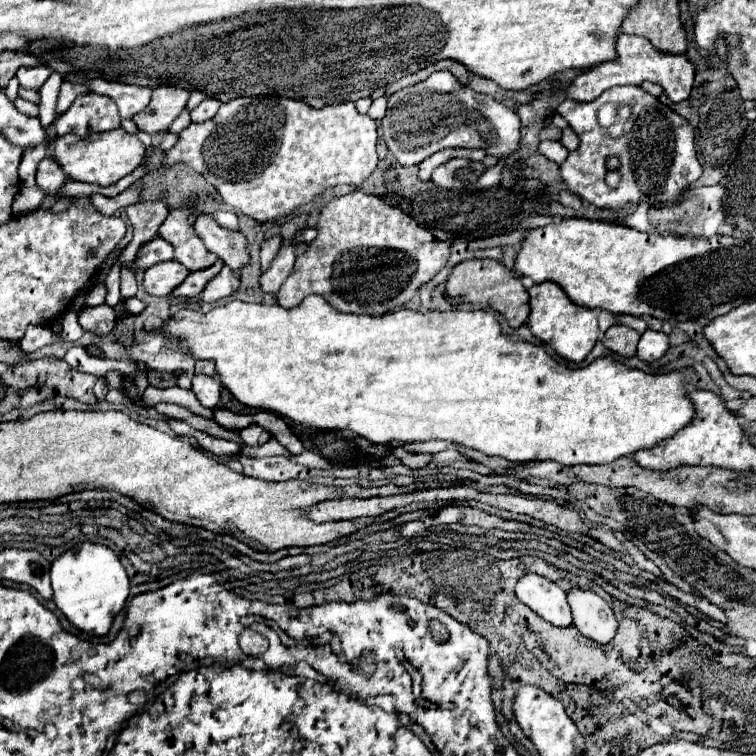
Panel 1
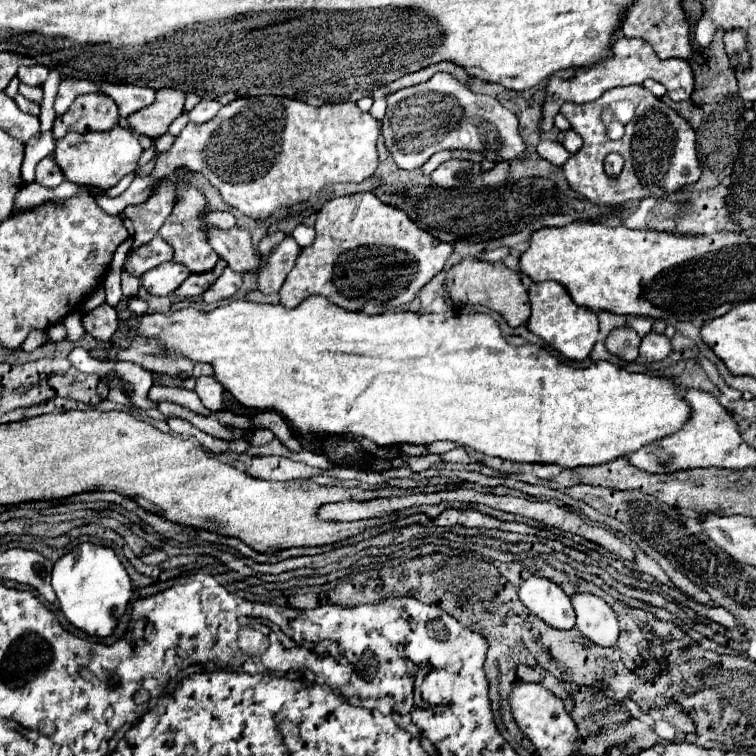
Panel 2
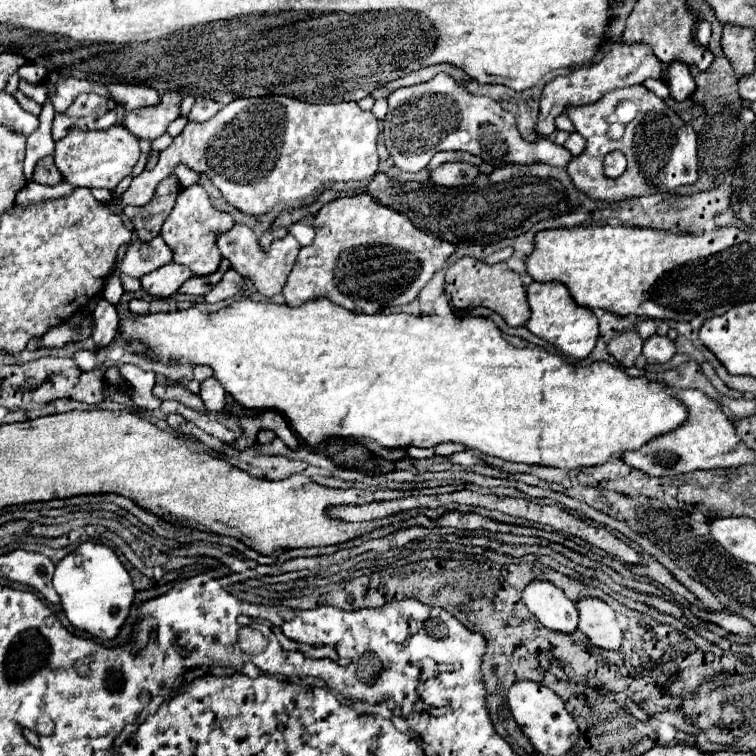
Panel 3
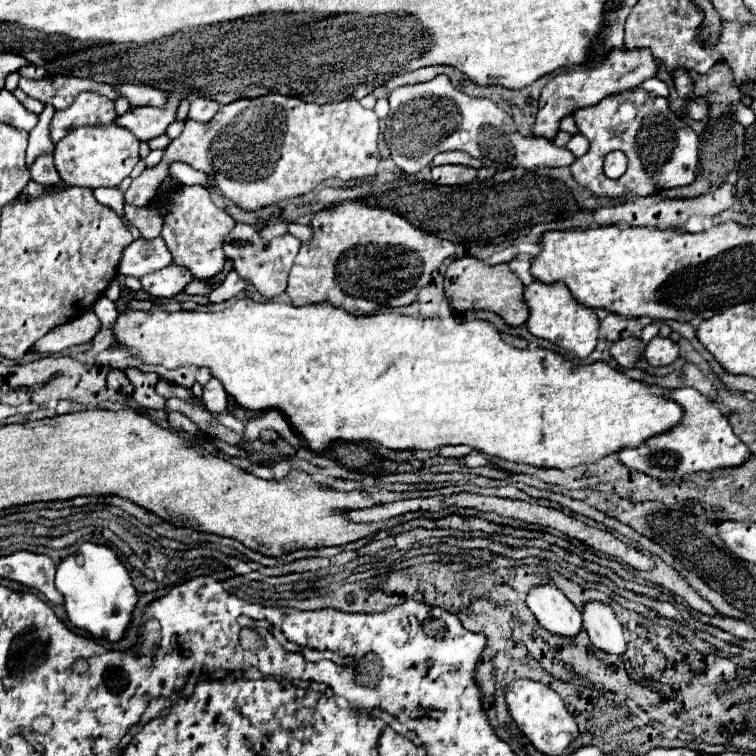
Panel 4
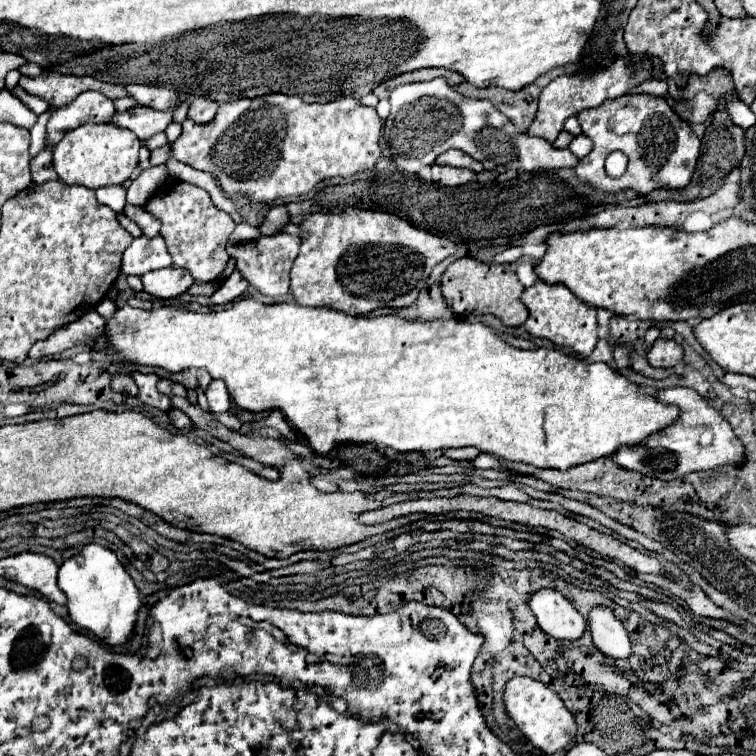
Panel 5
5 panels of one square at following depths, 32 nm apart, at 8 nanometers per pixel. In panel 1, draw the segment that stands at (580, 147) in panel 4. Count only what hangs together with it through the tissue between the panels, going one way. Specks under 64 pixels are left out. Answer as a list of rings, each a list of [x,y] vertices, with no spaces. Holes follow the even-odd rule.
[[[564,128],[560,144],[572,152],[572,150],[576,150],[576,146],[580,146],[580,138],[576,136],[576,132],[572,128]]]

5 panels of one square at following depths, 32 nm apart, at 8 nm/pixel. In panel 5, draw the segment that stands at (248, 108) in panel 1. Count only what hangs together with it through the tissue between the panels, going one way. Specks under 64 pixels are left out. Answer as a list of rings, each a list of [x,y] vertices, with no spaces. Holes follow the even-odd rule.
[[[266,94],[266,96],[256,96],[256,98],[240,98],[236,102],[228,102],[222,104],[216,112],[216,118],[210,124],[196,124],[190,118],[186,118],[182,122],[182,134],[180,138],[172,144],[172,158],[182,160],[184,164],[190,164],[196,170],[204,170],[214,174],[220,180],[220,186],[224,190],[224,194],[228,194],[230,198],[236,198],[238,194],[248,196],[254,204],[258,202],[276,202],[280,198],[288,198],[288,196],[300,196],[306,194],[308,190],[312,190],[318,182],[332,178],[332,176],[352,176],[356,172],[366,172],[366,170],[374,170],[378,158],[382,156],[380,146],[378,146],[378,138],[380,138],[380,128],[382,128],[382,118],[378,116],[378,112],[374,108],[362,106],[358,98],[342,98],[342,100],[334,100],[328,104],[306,104],[300,96],[288,96],[288,94]],[[154,166],[132,180],[126,200],[134,206],[144,206],[152,192],[166,180],[166,166]]]

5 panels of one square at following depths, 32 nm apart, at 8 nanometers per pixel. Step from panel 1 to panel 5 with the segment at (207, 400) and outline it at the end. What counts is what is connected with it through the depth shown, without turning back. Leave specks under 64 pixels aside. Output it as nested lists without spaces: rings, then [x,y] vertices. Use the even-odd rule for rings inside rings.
[[[222,380],[210,382],[210,386],[206,390],[206,398],[210,404],[210,412],[214,412],[214,414],[230,410],[230,394],[228,394],[228,388]]]

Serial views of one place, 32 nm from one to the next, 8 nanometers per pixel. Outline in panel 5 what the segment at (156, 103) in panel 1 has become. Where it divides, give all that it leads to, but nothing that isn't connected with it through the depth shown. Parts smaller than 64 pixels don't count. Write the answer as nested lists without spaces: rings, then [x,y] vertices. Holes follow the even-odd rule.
[[[128,108],[126,112],[114,112],[112,124],[118,128],[132,130],[140,140],[146,140],[154,134],[160,134],[166,130],[166,126],[172,122],[172,112],[156,112],[156,110],[142,110],[142,108]]]

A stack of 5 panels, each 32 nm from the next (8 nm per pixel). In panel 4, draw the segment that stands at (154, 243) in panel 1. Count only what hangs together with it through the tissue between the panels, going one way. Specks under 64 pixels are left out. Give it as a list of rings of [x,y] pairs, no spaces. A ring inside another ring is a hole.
[[[160,236],[152,240],[138,238],[124,250],[118,272],[124,276],[142,278],[144,274],[152,270],[160,270],[168,264],[172,264],[172,256]]]

